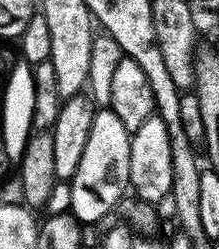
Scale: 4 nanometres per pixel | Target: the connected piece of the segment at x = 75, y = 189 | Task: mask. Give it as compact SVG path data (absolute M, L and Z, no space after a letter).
M109 109L95 110L92 117L92 133L88 133L88 141L84 145L84 153L80 156L80 165L76 165L76 173L70 178L72 189L72 205L69 214L74 215L83 225L98 225L102 218L122 199L122 194L130 187L128 173L128 157L130 156L131 132Z

